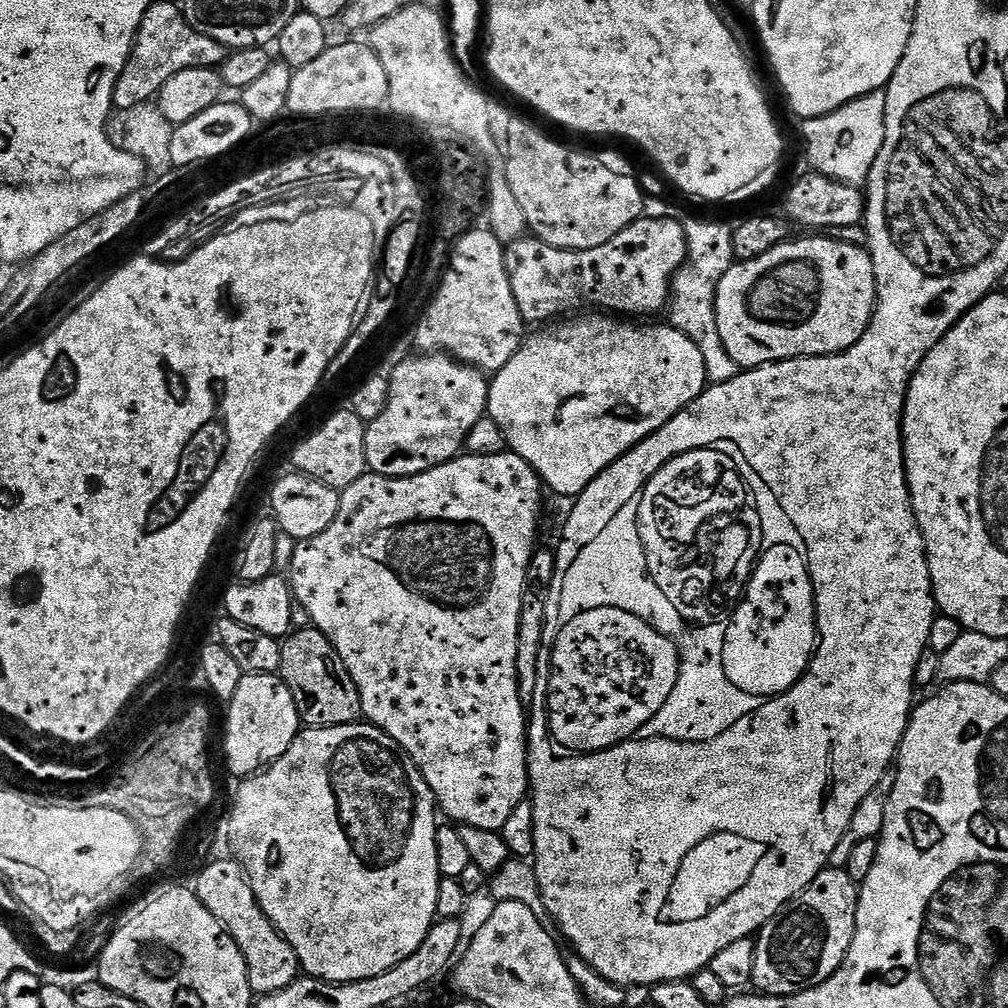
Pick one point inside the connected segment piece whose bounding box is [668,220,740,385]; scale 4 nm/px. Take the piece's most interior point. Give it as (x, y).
(692, 305)

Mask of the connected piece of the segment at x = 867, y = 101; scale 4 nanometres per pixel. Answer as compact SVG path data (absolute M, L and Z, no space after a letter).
M886 91L871 92L843 104L828 116L814 116L803 121L804 140L808 143L808 160L822 176L843 184L864 186L882 150L886 122Z

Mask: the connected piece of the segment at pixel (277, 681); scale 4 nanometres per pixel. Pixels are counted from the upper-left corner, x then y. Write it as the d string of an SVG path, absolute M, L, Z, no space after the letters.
M244 674L226 708L228 721L224 724L224 756L228 759L229 770L239 778L254 776L282 758L302 731L298 706L294 706L294 694L290 694L279 675Z

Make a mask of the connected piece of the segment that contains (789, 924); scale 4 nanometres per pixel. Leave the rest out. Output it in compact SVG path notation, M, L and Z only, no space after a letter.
M827 867L819 872L814 882L810 882L806 890L789 900L788 905L778 914L774 914L774 918L770 918L770 922L766 922L755 937L756 953L752 975L755 991L763 992L766 996L789 996L816 988L829 980L840 969L840 963L850 950L850 942L856 929L857 906L858 886L845 869Z

